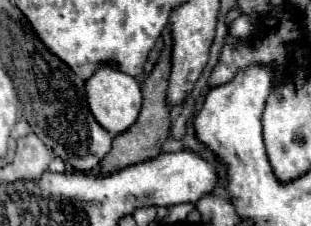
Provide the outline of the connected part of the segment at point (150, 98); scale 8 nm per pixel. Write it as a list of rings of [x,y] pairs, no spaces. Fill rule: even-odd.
[[[165,27],[165,31],[163,31],[163,41],[165,41],[165,47],[163,47],[161,55],[159,55],[159,61],[157,61],[155,69],[151,71],[151,75],[141,85],[141,89],[143,89],[143,107],[141,107],[141,113],[139,113],[137,121],[127,131],[123,131],[121,135],[117,135],[113,139],[111,151],[101,161],[101,173],[103,175],[109,175],[113,171],[119,171],[119,169],[125,169],[129,165],[143,163],[147,159],[157,157],[161,153],[163,143],[169,137],[171,115],[169,115],[169,105],[167,105],[167,85],[169,85],[169,75],[171,75],[171,65],[173,65],[171,63],[173,37],[171,37],[171,29],[169,27]]]

